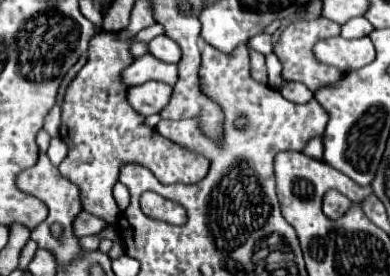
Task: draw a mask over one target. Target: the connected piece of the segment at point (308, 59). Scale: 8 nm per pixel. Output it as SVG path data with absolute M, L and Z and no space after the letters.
M316 18L316 20L298 20L294 24L290 24L278 44L274 46L274 54L280 58L282 62L282 78L284 80L296 80L296 82L302 82L306 84L312 92L326 86L326 84L334 84L336 80L342 78L342 72L332 68L332 66L324 66L320 62L316 62L314 54L312 54L312 46L318 42L318 40L324 40L324 38L330 38L330 36L338 36L340 34L340 24L334 24L330 20L324 20L324 18Z

